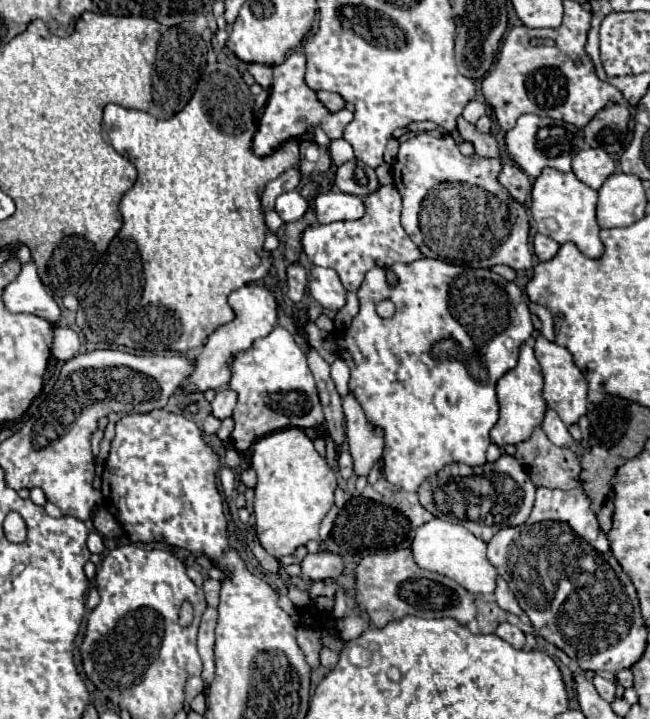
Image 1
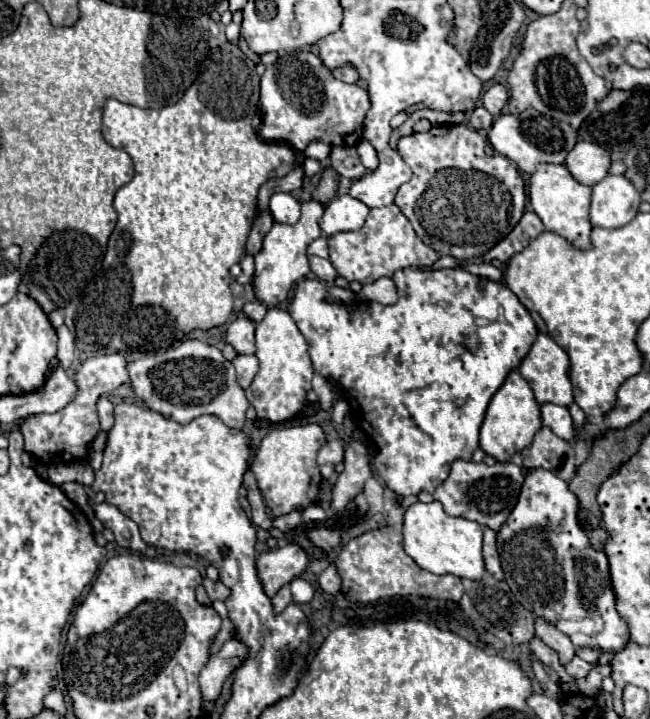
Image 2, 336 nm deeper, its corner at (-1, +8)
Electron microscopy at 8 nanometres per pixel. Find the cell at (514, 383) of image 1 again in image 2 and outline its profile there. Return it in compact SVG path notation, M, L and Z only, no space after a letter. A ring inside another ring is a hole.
M512 370L488 404L486 418L480 428L480 448L498 462L508 462L516 452L532 444L532 438L540 428L540 406L534 400L532 388L518 370Z

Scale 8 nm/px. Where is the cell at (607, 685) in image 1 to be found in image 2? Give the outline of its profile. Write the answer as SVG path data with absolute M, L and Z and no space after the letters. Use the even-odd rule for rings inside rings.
M574 656L568 664L564 664L562 666L572 678L584 678L588 672L590 672L590 668L592 668L592 664L588 664L588 662L584 662L582 658L578 658L578 656Z

